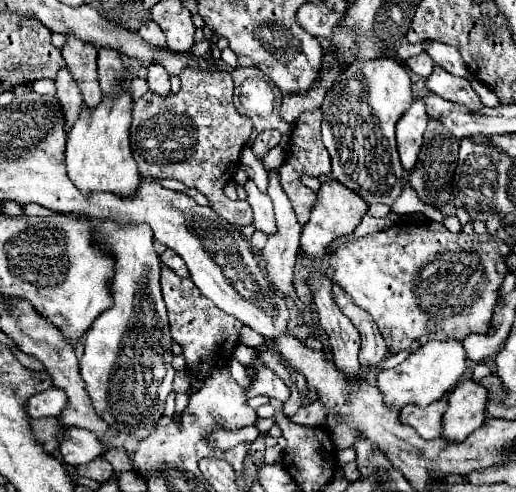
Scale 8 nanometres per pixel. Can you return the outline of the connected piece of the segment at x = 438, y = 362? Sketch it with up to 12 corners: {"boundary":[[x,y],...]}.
{"boundary":[[431,340],[377,374],[385,404],[441,400],[467,368],[459,340]]}

